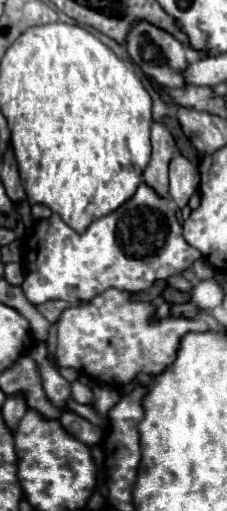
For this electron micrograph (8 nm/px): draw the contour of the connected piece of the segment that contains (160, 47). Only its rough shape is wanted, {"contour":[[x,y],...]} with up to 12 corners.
{"contour":[[134,21],[126,51],[160,85],[184,85],[186,47],[168,31]]}

